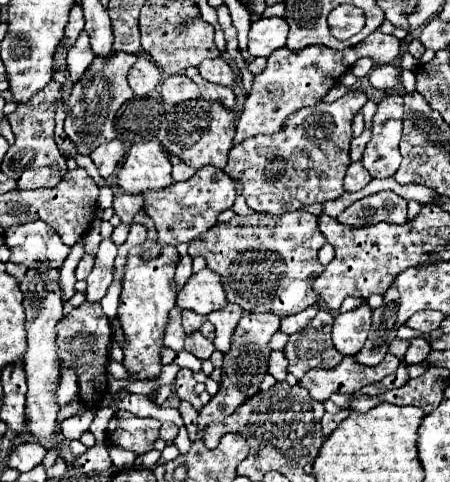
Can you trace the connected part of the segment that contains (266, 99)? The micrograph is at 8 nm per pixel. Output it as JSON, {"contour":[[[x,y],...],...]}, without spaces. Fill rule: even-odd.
{"contour":[[[374,30],[364,38],[364,42],[344,48],[344,50],[332,50],[326,46],[306,46],[304,50],[286,50],[282,46],[280,50],[274,50],[268,56],[268,64],[264,72],[254,76],[252,92],[246,96],[244,110],[240,116],[240,122],[236,126],[234,144],[244,142],[246,138],[258,136],[258,134],[276,134],[284,126],[284,120],[294,114],[296,110],[304,106],[318,104],[330,88],[334,88],[340,78],[352,68],[352,64],[360,58],[372,58],[376,64],[390,64],[400,54],[400,40],[396,36],[384,34],[380,30]]]}

